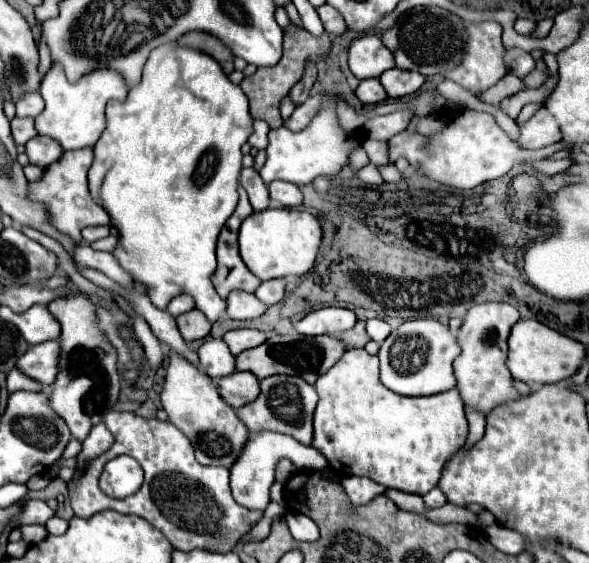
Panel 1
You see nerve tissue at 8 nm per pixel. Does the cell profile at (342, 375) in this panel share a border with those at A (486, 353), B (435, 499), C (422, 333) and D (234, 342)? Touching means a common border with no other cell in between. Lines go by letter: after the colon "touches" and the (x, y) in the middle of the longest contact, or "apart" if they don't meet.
A: touches (460, 395)
B: touches (429, 490)
C: touches (403, 394)
D: apart

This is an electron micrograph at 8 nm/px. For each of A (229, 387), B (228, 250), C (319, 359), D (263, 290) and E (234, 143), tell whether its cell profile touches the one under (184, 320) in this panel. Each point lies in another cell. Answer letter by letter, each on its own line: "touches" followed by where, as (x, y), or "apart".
A: apart
B: apart
C: apart
D: apart
E: touches (204, 315)

